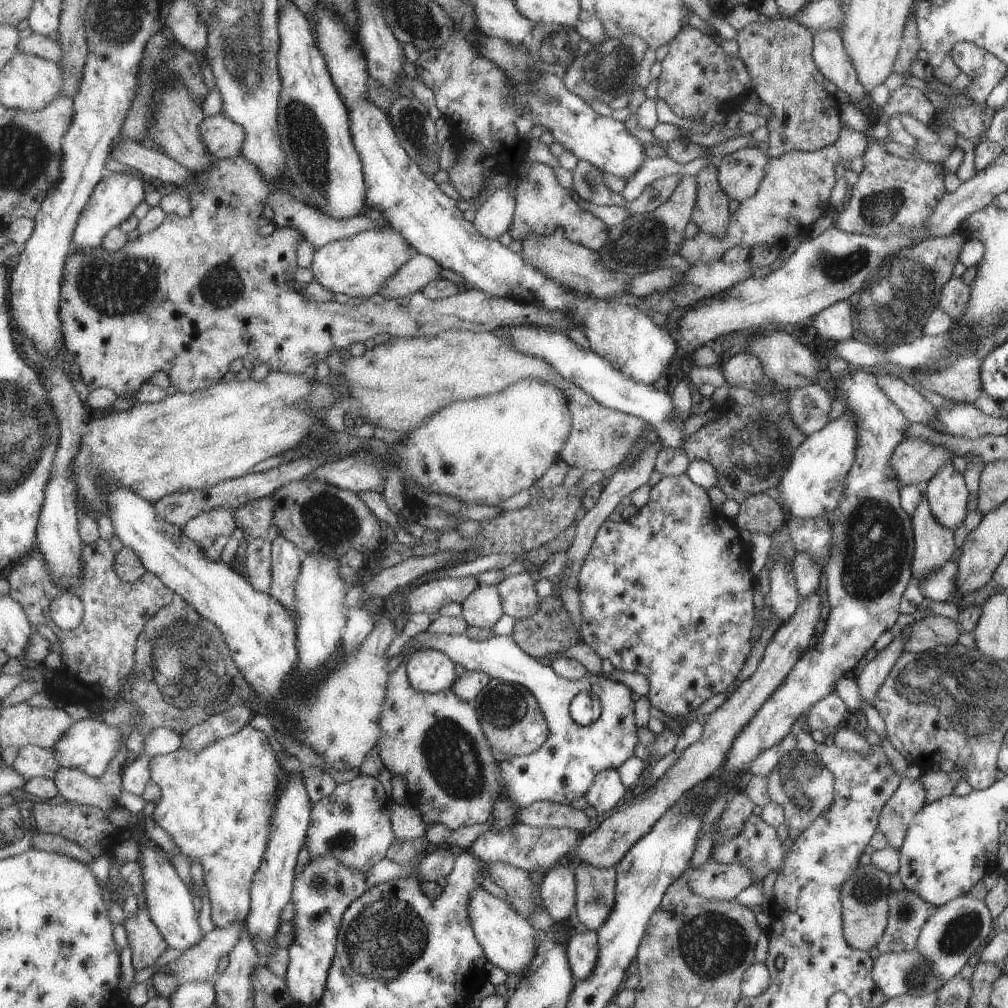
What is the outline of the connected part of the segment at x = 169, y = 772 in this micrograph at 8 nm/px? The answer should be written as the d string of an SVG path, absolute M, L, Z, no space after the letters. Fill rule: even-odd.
M248 725L240 732L230 735L225 739L214 742L213 745L207 746L204 750L195 751L190 749L180 749L169 755L158 755L152 758L151 770L152 779L154 779L163 790L162 800L159 802L154 812L154 819L163 827L181 848L182 854L191 857L192 863L195 859L201 859L204 868L205 884L210 892L212 900L212 919L217 927L230 926L233 922L246 921L253 909L253 888L257 880L258 871L262 868L265 858L269 854L269 841L273 836L273 819L277 812L277 802L283 788L283 773L285 770L278 760L278 754L274 746L270 744L270 736L265 731L258 730L254 726Z

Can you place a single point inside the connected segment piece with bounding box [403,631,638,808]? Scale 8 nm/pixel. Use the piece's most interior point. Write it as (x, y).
(563, 769)

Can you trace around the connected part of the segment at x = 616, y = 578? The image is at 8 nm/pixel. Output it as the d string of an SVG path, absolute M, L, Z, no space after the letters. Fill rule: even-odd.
M686 473L680 476L662 477L660 482L651 488L649 500L639 508L639 513L631 518L622 519L621 522L606 519L600 525L577 576L584 642L587 642L603 659L609 658L616 669L633 673L640 672L646 676L651 686L650 694L648 694L651 705L662 710L664 714L681 717L696 710L711 696L728 689L736 680L738 672L742 670L746 657L753 647L750 632L754 628L755 611L752 592L756 578L750 570L752 549L739 534L736 534L735 524L726 520L726 517L721 509L712 508L706 490L702 490L700 485L692 482Z

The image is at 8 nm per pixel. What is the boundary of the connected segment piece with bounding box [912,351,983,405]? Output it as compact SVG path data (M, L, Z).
M976 351L967 354L946 369L929 371L924 375L918 375L913 370L912 373L919 385L956 403L972 405L982 394L981 362L976 356Z

